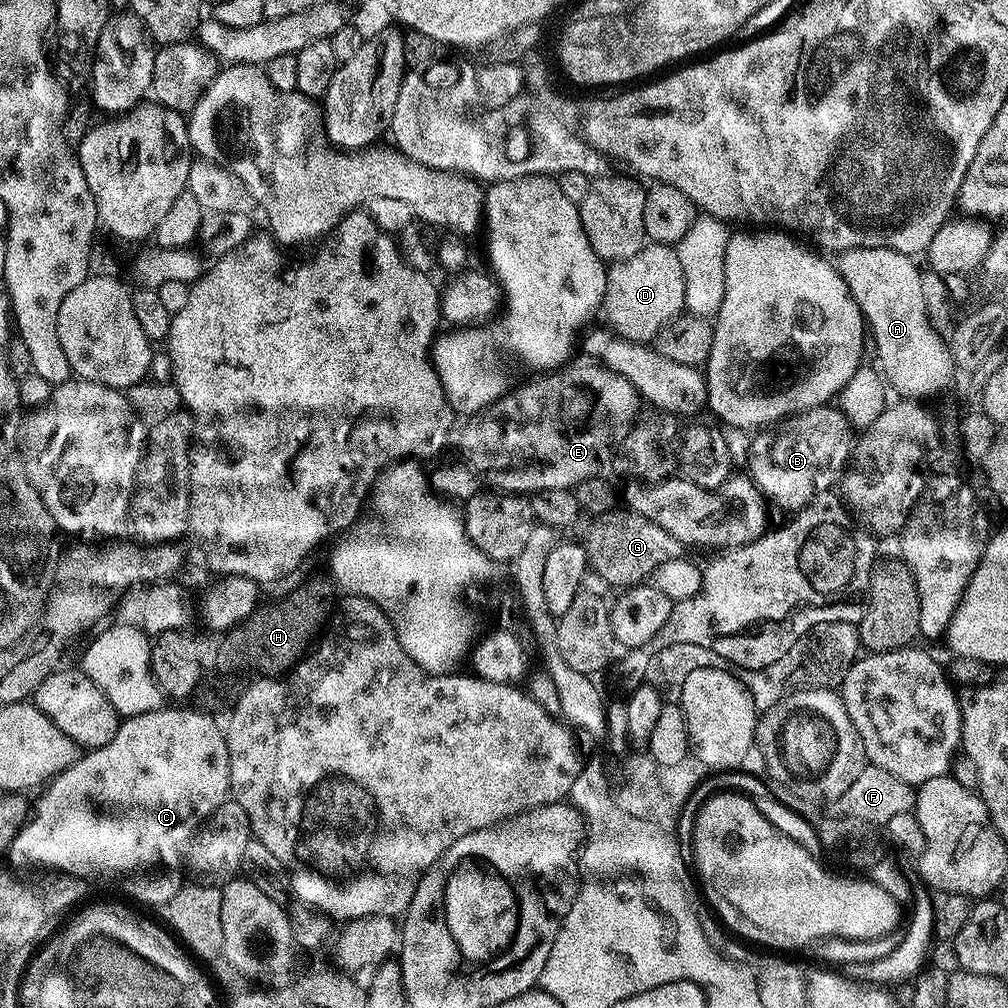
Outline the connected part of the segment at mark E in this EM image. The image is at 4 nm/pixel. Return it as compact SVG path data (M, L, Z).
M587 362L588 364L580 364L577 368L568 366L560 370L552 370L547 374L540 374L537 380L530 384L524 385L522 388L516 389L514 392L505 391L499 400L495 400L493 404L489 404L478 413L471 417L472 420L464 428L460 440L464 443L464 448L472 456L484 456L484 468L488 471L488 476L492 479L491 487L497 492L506 492L509 494L535 494L542 490L562 490L563 488L575 489L576 485L586 482L590 478L601 475L605 470L604 467L611 462L620 451L620 444L626 438L626 434L630 434L633 424L636 423L636 417L642 408L642 401L637 396L634 386L630 386L630 382L626 382L626 378L622 378L622 374L611 372L609 368L604 367L599 362Z

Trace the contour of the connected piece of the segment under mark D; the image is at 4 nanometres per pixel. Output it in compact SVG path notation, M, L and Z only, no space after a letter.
M648 242L634 258L617 260L608 268L602 312L608 315L607 323L616 335L635 344L651 345L664 325L685 311L685 298L686 278L675 247Z

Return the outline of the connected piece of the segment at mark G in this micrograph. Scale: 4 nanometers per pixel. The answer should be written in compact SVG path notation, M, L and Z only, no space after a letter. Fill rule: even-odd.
M613 510L604 516L595 517L592 529L588 532L586 547L590 553L590 568L597 572L616 590L627 590L635 585L645 583L662 566L662 562L670 562L674 558L684 556L686 545L678 542L674 534L662 530L650 518L642 518L642 514L631 510Z

